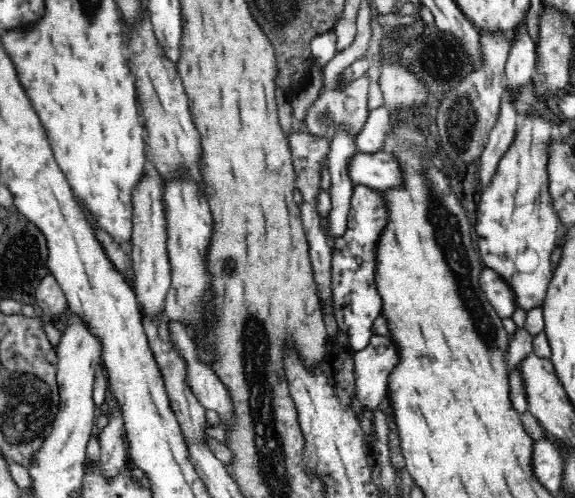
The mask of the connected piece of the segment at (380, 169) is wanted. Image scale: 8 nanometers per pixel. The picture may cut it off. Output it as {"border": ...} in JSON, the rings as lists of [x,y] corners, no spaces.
{"border":[[[357,150],[347,162],[347,175],[353,186],[365,185],[379,192],[399,186],[403,182],[399,161],[393,153],[385,151],[361,152]]]}

